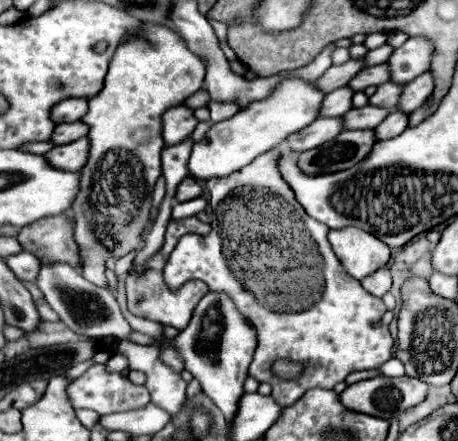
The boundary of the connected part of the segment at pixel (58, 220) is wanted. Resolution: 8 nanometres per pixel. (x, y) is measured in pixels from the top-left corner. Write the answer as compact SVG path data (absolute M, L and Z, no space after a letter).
M65 214L37 220L21 228L17 240L29 252L39 252L47 260L63 260L79 266L79 252L73 242L73 224Z

